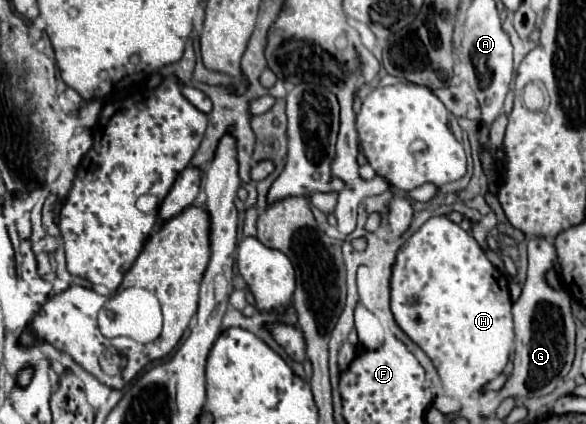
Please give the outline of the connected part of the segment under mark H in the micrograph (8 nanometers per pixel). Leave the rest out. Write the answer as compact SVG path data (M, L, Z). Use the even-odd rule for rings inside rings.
M446 215L430 217L396 253L390 275L390 309L398 327L430 357L434 363L444 393L454 399L470 397L488 381L498 377L512 351L514 325L512 301L508 295L506 277L488 261L476 239Z

